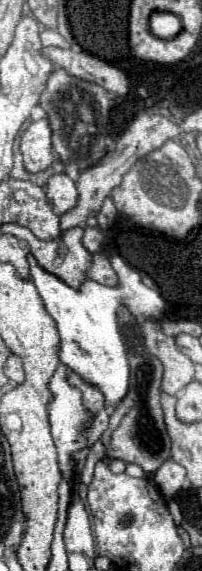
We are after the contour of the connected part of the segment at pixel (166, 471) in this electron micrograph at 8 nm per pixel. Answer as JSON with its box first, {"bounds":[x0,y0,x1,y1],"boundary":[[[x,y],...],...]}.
{"bounds":[154,460,186,498],"boundary":[[[166,460],[158,468],[154,482],[156,482],[156,486],[158,486],[158,490],[160,490],[160,494],[164,498],[172,498],[184,486],[184,482],[186,482],[186,470],[178,462]]]}

